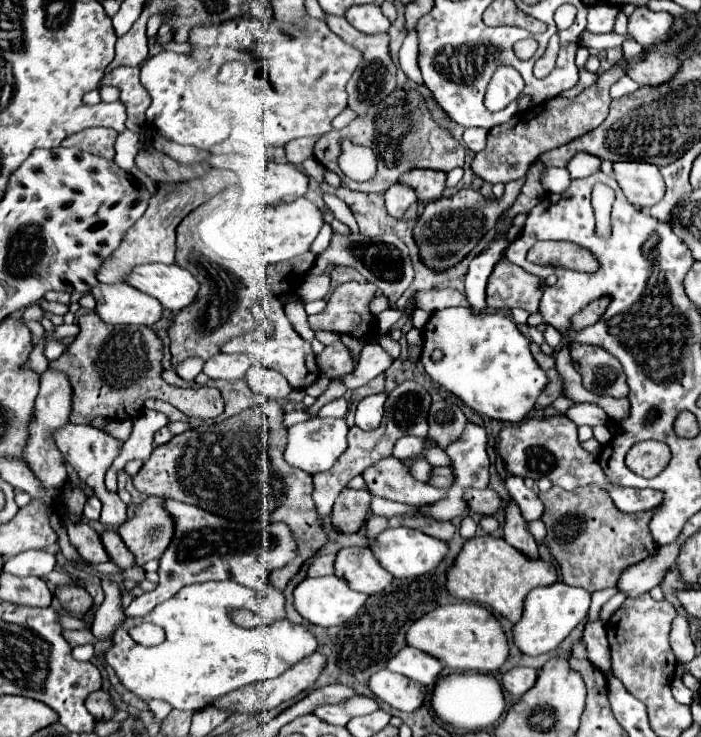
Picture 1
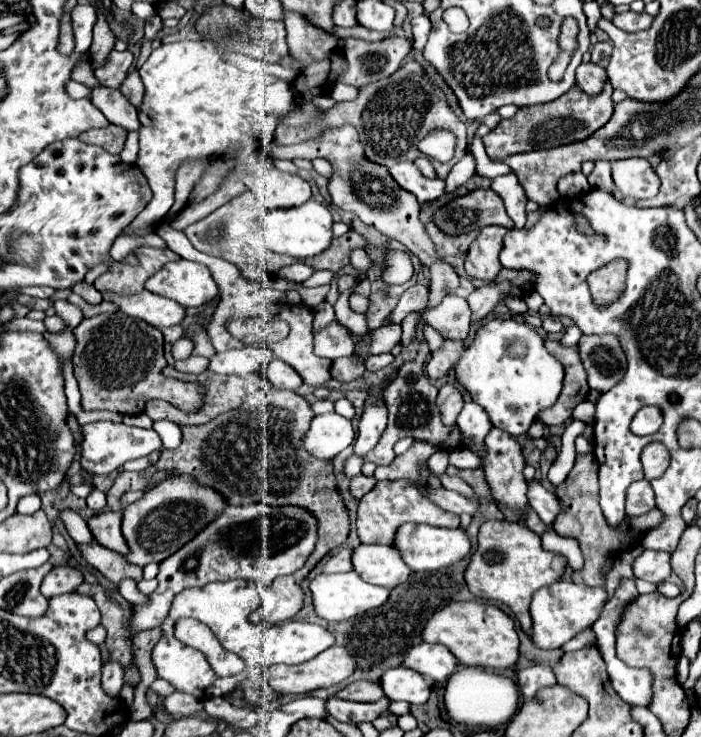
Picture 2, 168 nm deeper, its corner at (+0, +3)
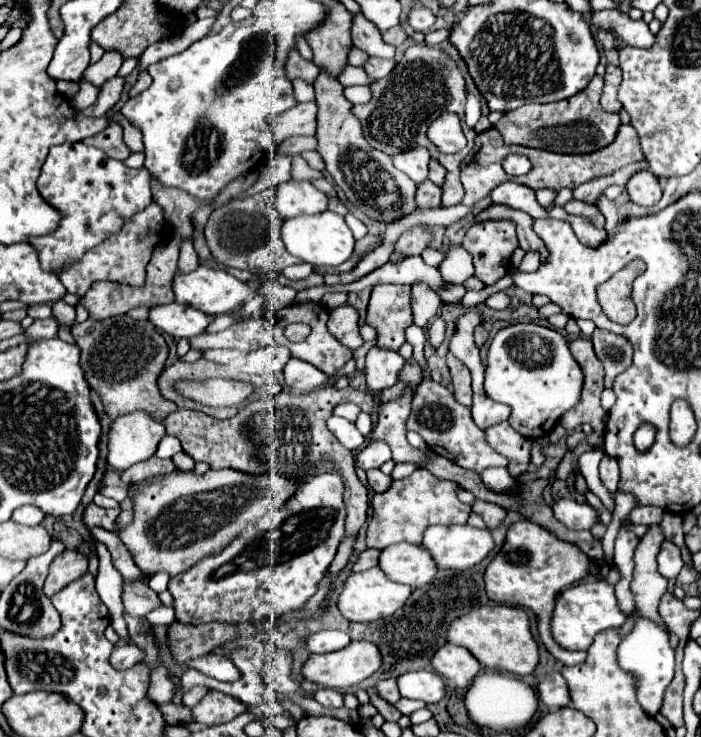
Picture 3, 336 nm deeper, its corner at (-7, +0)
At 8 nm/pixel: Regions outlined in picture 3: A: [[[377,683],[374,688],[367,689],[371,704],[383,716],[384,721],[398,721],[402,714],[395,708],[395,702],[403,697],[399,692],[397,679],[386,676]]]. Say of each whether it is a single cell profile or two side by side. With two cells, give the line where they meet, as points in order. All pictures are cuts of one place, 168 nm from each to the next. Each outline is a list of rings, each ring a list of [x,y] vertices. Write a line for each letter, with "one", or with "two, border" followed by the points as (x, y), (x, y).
A: two, border (375, 686), (376, 691), (394, 705)

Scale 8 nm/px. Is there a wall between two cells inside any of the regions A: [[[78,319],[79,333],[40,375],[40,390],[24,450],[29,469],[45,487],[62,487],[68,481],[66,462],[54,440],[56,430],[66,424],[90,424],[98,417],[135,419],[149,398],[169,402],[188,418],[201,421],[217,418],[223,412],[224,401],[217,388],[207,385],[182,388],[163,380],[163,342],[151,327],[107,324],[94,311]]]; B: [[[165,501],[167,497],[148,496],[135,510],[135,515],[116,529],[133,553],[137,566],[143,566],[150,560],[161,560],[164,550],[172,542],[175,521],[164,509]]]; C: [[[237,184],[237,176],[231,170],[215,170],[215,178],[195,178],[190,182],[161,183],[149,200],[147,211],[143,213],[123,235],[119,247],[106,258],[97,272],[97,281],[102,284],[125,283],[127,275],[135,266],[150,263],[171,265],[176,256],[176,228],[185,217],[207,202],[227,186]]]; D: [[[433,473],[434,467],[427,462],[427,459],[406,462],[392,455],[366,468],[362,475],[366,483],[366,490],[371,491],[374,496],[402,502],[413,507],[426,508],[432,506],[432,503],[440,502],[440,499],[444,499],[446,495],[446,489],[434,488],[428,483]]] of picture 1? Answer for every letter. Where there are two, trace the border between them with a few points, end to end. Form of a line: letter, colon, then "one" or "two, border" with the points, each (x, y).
A: two, border (49, 366), (62, 371), (71, 384), (70, 422)
B: one
C: one
D: two, border (408, 462), (407, 465), (411, 474), (419, 481), (427, 483)

